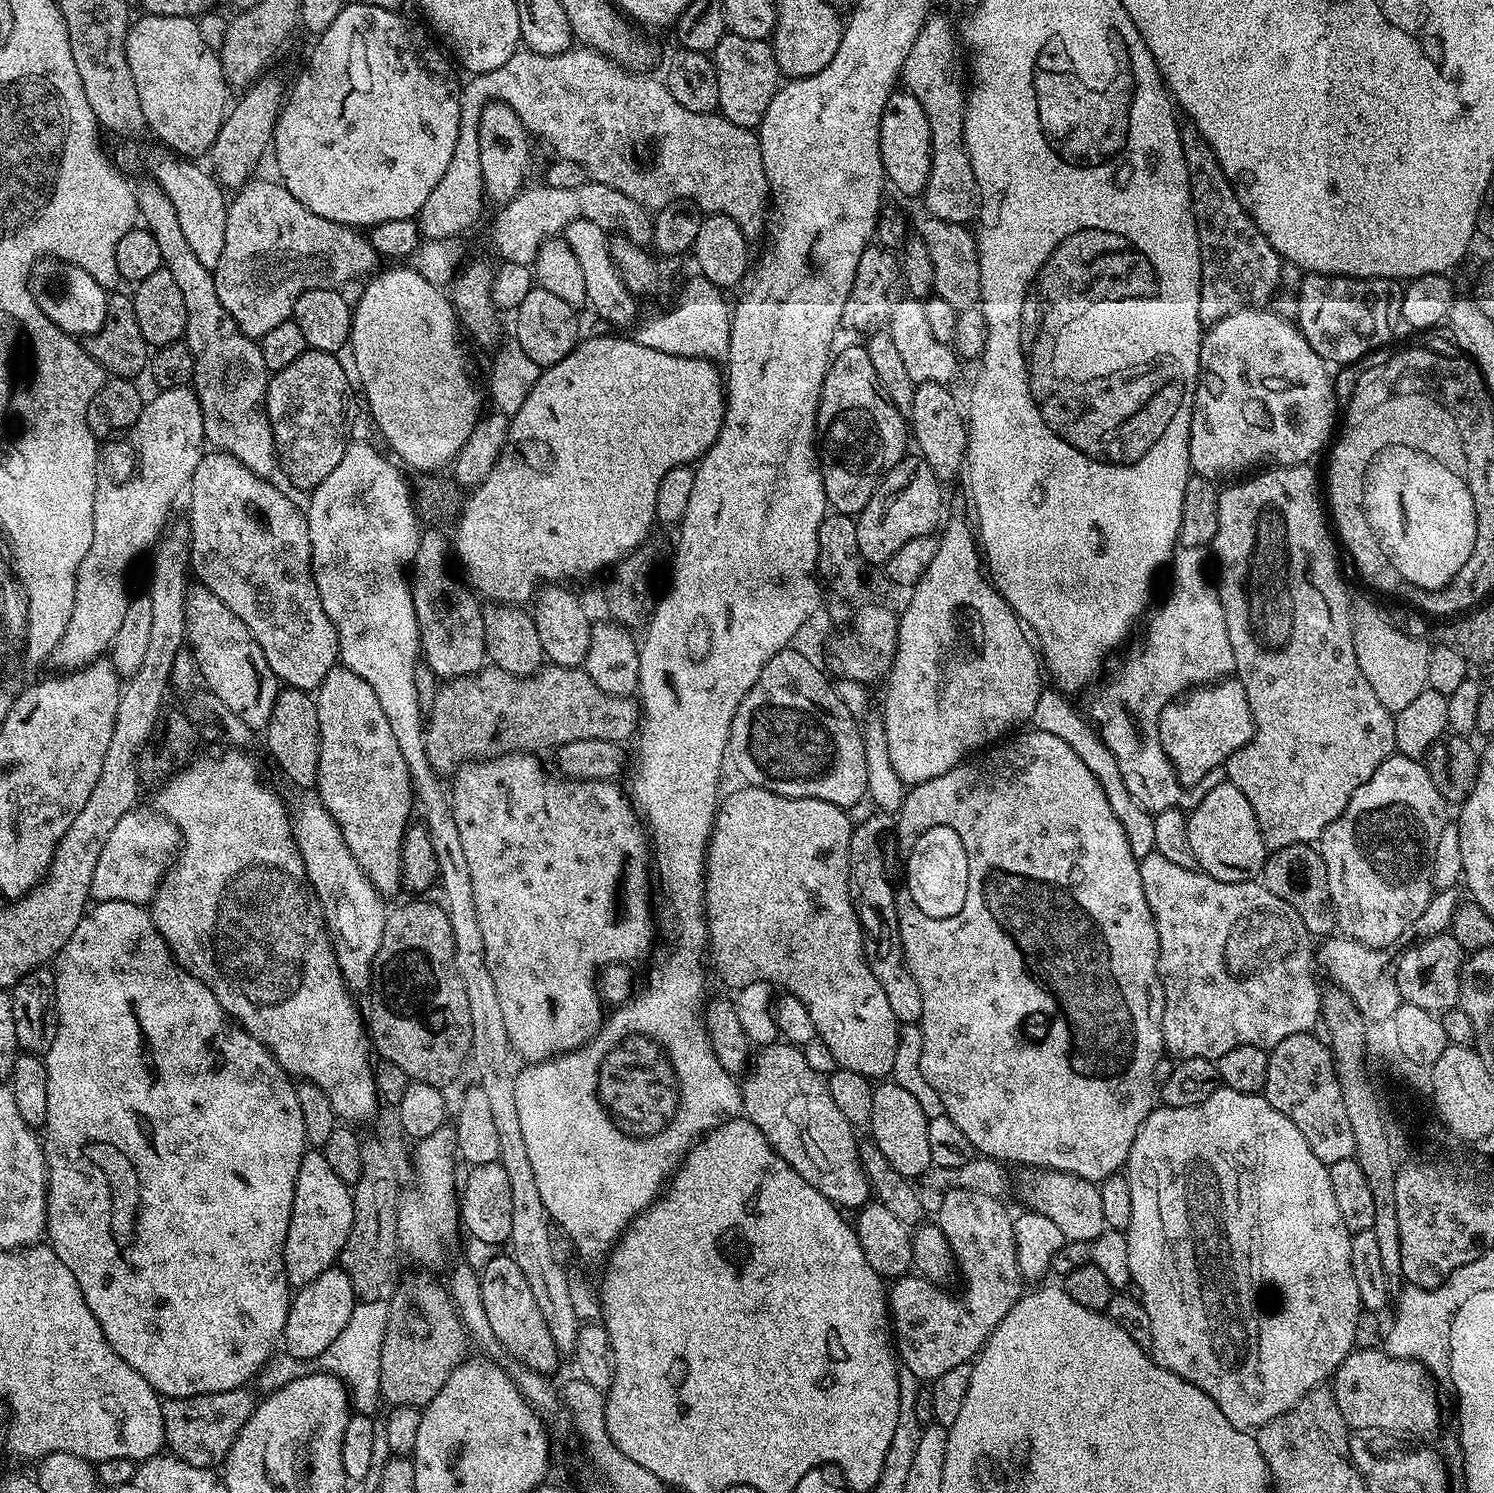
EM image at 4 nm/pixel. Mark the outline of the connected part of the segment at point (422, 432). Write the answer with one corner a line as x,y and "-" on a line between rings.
392,267
396,268
373,275
367,281
369,284
363,285
361,300
354,307
350,337
352,360
356,363
354,376
364,387
372,420
380,427
385,442
410,467
417,468
417,473
432,474
451,465
470,438
474,426
481,420
480,392
468,373
468,360
460,345
462,325
456,318
451,299
445,293
443,296
437,285
426,282
415,268

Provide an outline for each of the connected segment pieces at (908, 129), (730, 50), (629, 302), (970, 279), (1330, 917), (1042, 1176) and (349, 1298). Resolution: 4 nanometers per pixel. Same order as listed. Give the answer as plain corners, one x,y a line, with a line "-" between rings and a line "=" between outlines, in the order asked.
906,90
893,91
882,110
880,153
887,183
891,187
893,184
904,196
919,197
930,178
932,165
930,122
926,118
926,110
922,110
922,102
=
726,34
718,42
714,53
718,80
718,112
730,122
743,128
759,129
766,114
766,106
782,83
782,73
776,65
768,40
755,40
=
575,220
570,222
562,233
562,239
569,244
578,263
582,266
583,277
586,280
587,303
608,324
628,324
635,321
637,297
629,292
620,276
620,269
612,255
608,253
609,233
604,232
594,222
=
925,215
920,224
920,236
924,239
923,251
932,259
932,287
935,295
946,298
957,310
973,307
980,299
980,267
976,237
965,225
939,220
=
1295,844
1269,851
1262,873
1262,883
1270,890
1270,894
1278,894
1278,898
1282,898
1286,906
1294,906
1298,918
1302,918
1302,926
1306,926
1313,938
1328,938
1337,931
1336,911
1330,898
1330,882
1326,878
1326,862
1312,844
=
1029,1168
1017,1171
1014,1192
1020,1195
1025,1209
1046,1214
1062,1230
1065,1241
1093,1240
1106,1231
1102,1214
1102,1194
1093,1181
1078,1178
1069,1172
1056,1172
1053,1168
=
327,1268
325,1272
318,1274
318,1278
314,1278
314,1282
299,1289
291,1297
282,1337
283,1351
305,1362
319,1361
320,1355
330,1346
330,1342
345,1329
357,1303
354,1286
350,1286
350,1278
343,1268

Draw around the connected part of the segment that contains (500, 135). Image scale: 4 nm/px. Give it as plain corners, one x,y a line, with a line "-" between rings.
498,100
485,105
478,118
478,162
482,166
485,197
496,206
507,204
525,187
524,174
532,156
528,140
530,134
510,106

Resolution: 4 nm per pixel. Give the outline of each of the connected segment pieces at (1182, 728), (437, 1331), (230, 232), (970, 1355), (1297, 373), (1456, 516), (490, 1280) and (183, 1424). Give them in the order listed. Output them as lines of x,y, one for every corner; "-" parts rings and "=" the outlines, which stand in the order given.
1225,678
1201,684
1170,701
1160,711
1158,738
1170,758
1179,783
1193,788
1206,774
1217,771
1242,746
1252,741
1252,711
1242,682
=
408,1272
400,1280
396,1289
390,1292
389,1322
386,1324
385,1338
382,1339
380,1394
388,1406
410,1406
423,1409
424,1404
435,1401
438,1390
446,1386
446,1378
460,1365
462,1354
470,1347
470,1337
449,1296
449,1289
431,1280
428,1276
415,1276
=
260,179
249,180
231,197
226,214
226,246
214,270
214,286
222,306
226,306
230,318
238,322
244,333
253,338
264,336
274,330
274,326
289,319
292,307
302,294
323,288
338,290
346,282
367,277
377,271
378,259
378,253
367,235
344,224
318,218
314,210
306,210
306,206
302,206
302,202
298,202
298,198
294,198
283,184
275,179
=
948,1190
939,1200
938,1223
942,1234
946,1234
946,1242
950,1242
959,1279
964,1279
965,1292
961,1296
951,1296
946,1290
947,1287
931,1284
923,1278
897,1279
886,1292
894,1333
894,1351
903,1371
914,1374
922,1382
937,1380
942,1378
942,1374
954,1370
954,1366
975,1361
993,1330
1000,1325
1002,1318
1006,1318
1006,1314
1010,1314
1026,1288
1026,1281
1018,1270
1018,1254
1012,1229
1013,1217
1008,1216
1003,1203
990,1198
990,1194
977,1194
974,1190
=
1245,306
1211,325
1200,342
1200,379
1196,381
1190,422
1192,472
1221,482
1269,466
1289,468
1291,464
1306,464
1313,459
1311,456
1323,453
1338,424
1336,392
1324,368
1326,361
1306,342
1299,327
1267,307
=
1392,444
1376,455
1364,477
1364,513
1394,570
1427,592
1447,586
1474,550
1476,515
1466,482
1410,446
=
497,1254
478,1273
487,1321
490,1322
491,1329
504,1347
505,1353
522,1366
530,1366
530,1370
551,1377
552,1372
560,1368
562,1354
558,1346
554,1346
554,1338
550,1338
550,1326
546,1326
546,1318
542,1318
538,1310
538,1302
534,1302
534,1294
526,1283
526,1277
522,1275
518,1262
514,1262
511,1255
=
243,1387
229,1392
165,1399
162,1403
162,1422
164,1438
171,1455
199,1468
223,1465
230,1446
257,1406
257,1397
252,1397
248,1391
247,1387

